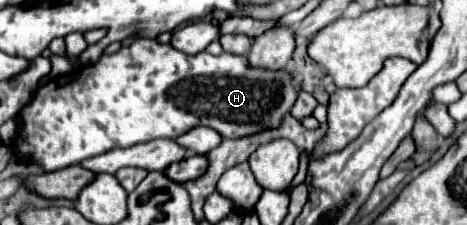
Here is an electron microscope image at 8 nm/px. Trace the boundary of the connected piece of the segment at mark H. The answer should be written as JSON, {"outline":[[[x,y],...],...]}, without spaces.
{"outline":[[[138,39],[130,47],[122,47],[112,55],[102,55],[96,63],[42,85],[34,99],[18,113],[20,131],[16,149],[20,157],[30,155],[44,165],[44,171],[56,171],[106,153],[106,149],[132,147],[154,139],[176,139],[196,125],[216,129],[222,137],[248,137],[258,131],[280,127],[300,91],[300,85],[294,83],[288,69],[258,69],[252,67],[246,57],[232,53],[222,53],[218,57],[206,51],[186,55],[170,43],[164,45],[156,39]]]}

